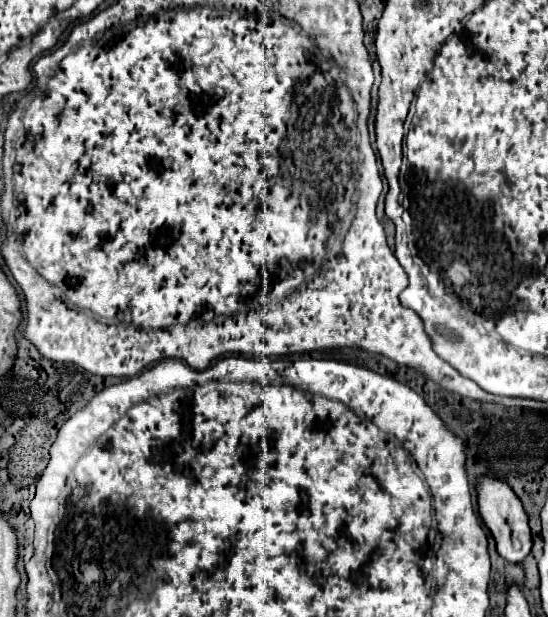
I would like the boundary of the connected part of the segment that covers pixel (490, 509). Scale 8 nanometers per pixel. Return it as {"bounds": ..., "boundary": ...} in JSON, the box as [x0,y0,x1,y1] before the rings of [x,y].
{"bounds":[477,480,531,562],"boundary":[[[483,480],[483,484],[477,486],[477,492],[479,492],[479,514],[497,542],[497,552],[507,562],[525,560],[527,554],[531,552],[531,530],[527,524],[527,514],[519,504],[519,498],[511,492],[511,488],[507,488],[507,484],[499,484],[499,480]]]}

